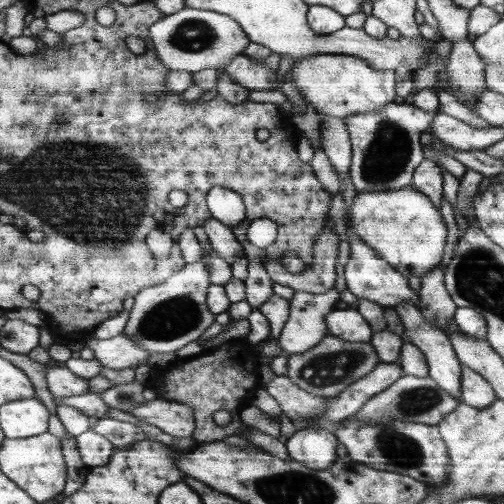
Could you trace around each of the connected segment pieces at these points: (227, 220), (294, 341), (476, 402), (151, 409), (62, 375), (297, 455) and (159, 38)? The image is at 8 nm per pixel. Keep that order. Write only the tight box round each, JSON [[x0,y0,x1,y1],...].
[[208,187,246,229],[277,289,342,355],[461,365,498,408],[130,398,197,437],[46,365,91,398],[285,427,337,470],[151,7,251,72]]

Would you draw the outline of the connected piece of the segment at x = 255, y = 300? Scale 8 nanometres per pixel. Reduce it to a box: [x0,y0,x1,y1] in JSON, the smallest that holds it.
[243,260,274,310]

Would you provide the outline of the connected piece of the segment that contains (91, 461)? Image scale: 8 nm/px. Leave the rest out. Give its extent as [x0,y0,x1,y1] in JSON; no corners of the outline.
[77,429,118,467]

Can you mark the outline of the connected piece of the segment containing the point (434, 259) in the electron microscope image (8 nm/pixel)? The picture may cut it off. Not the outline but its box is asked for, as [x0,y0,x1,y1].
[349,186,448,281]

